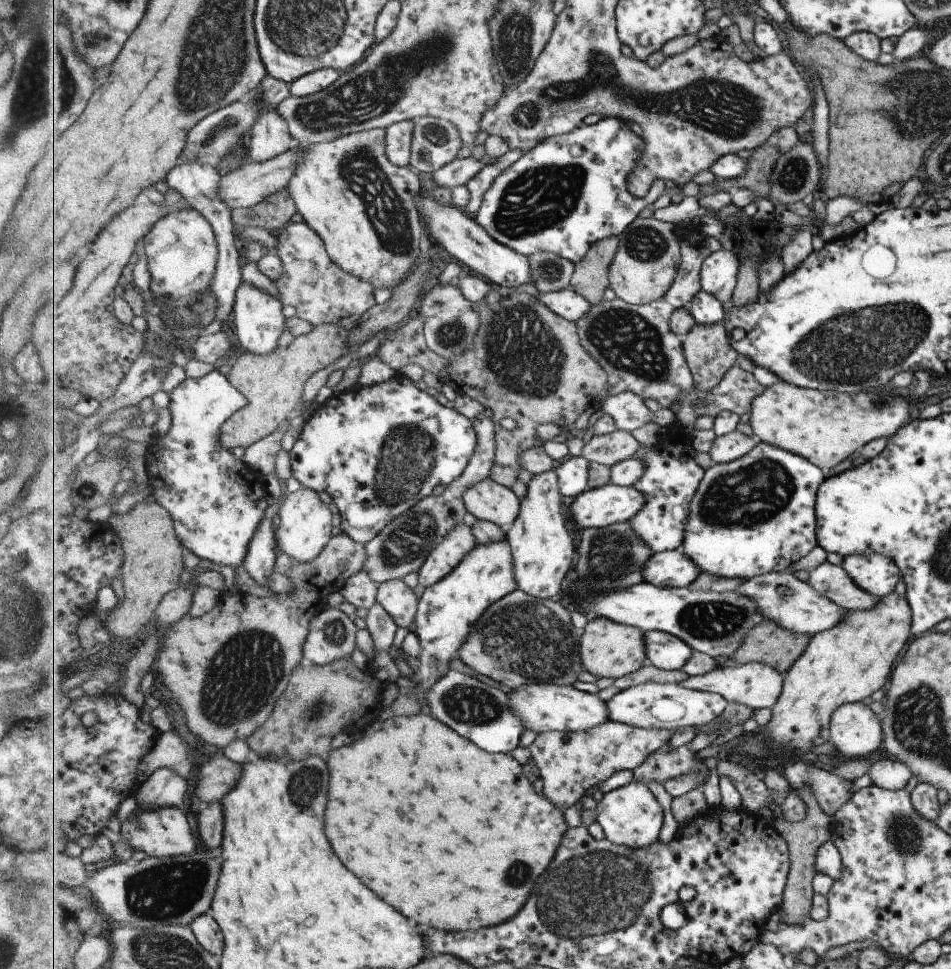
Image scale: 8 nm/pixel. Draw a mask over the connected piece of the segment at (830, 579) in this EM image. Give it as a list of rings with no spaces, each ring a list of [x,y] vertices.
[[[823,562],[817,569],[809,572],[808,582],[819,595],[825,596],[845,611],[867,611],[880,600],[853,584],[840,565],[832,566]]]

